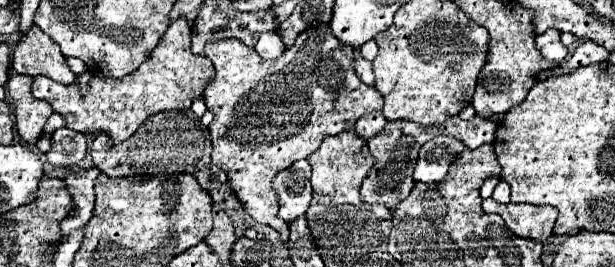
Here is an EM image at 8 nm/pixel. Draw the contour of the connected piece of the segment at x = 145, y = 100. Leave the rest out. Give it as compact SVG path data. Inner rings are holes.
M178 18L170 24L158 48L150 54L146 62L134 74L124 78L104 78L92 76L88 82L88 92L80 90L78 80L72 84L60 84L46 76L34 78L32 94L52 106L54 112L64 116L66 128L82 134L104 132L118 146L130 138L146 118L166 112L166 110L188 110L196 98L202 98L206 86L214 78L212 62L206 56L194 56L190 52L190 24ZM130 100L134 104L130 104Z

